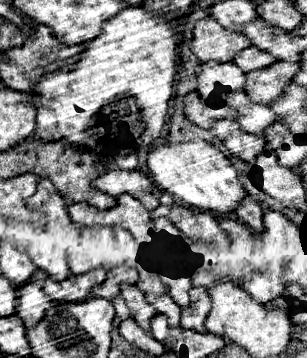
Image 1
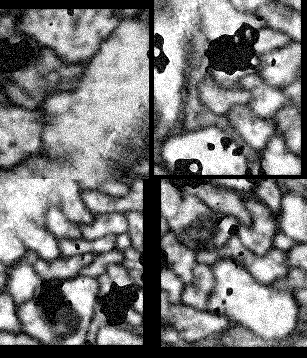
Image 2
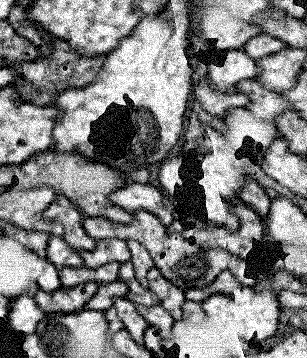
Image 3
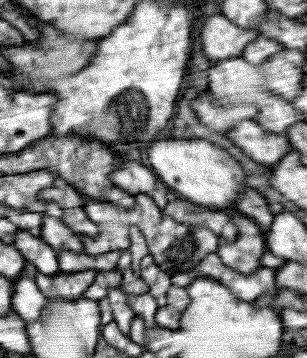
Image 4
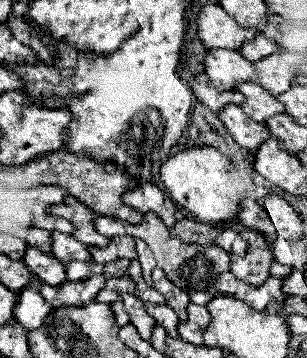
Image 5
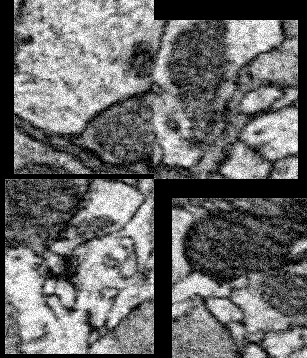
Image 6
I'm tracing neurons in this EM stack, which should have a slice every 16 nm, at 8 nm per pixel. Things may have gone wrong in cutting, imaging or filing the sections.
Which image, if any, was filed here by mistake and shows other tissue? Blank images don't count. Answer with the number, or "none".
6

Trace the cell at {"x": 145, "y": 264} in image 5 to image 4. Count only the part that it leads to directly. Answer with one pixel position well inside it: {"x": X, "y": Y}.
{"x": 139, "y": 250}

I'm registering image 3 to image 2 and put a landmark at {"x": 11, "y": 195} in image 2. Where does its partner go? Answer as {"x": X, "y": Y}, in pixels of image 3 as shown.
{"x": 21, "y": 210}

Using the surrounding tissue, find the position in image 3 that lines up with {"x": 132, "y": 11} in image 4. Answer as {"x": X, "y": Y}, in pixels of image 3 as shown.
{"x": 138, "y": 25}

